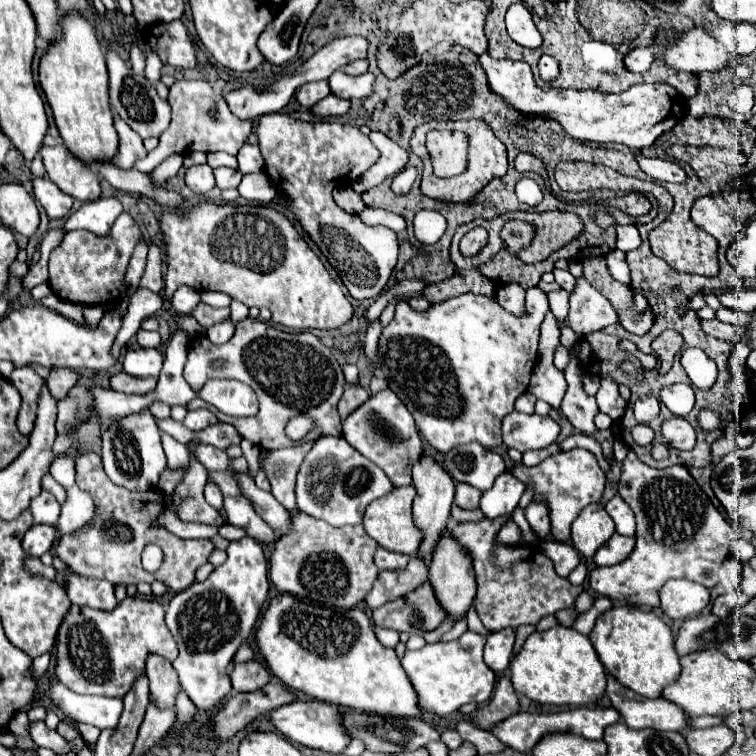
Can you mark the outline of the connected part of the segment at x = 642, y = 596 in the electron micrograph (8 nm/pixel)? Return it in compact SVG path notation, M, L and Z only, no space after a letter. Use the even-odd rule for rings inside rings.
M629 450L627 458L623 460L619 496L631 506L637 516L639 542L635 544L631 556L621 564L591 570L589 586L595 592L623 604L647 604L657 608L659 590L671 578L687 578L707 588L717 584L717 572L729 558L731 544L739 538L739 532L719 514L719 510L697 486L685 466L669 466L665 470L649 468L635 456L635 452Z

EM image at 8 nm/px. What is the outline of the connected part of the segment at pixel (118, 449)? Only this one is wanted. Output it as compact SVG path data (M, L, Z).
M149 410L127 414L119 422L111 424L107 432L103 432L101 456L103 456L103 466L105 466L107 476L117 486L139 490L139 492L147 488L157 488L159 474L167 468L167 458L161 446L161 432Z

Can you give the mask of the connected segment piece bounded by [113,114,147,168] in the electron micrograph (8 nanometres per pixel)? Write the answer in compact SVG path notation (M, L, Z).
M115 114L115 130L119 134L119 148L117 154L113 156L113 162L119 164L119 168L131 168L135 160L147 156L147 150L143 148L143 140L135 136L129 124L123 122L117 114Z

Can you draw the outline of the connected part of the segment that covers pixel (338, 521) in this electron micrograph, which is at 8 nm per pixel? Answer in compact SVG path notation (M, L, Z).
M325 436L321 438L311 452L305 456L299 472L297 472L297 508L313 518L325 520L327 524L341 528L349 524L361 524L365 508L389 494L395 486L387 478L387 474L371 464L365 456L361 456L343 436Z

